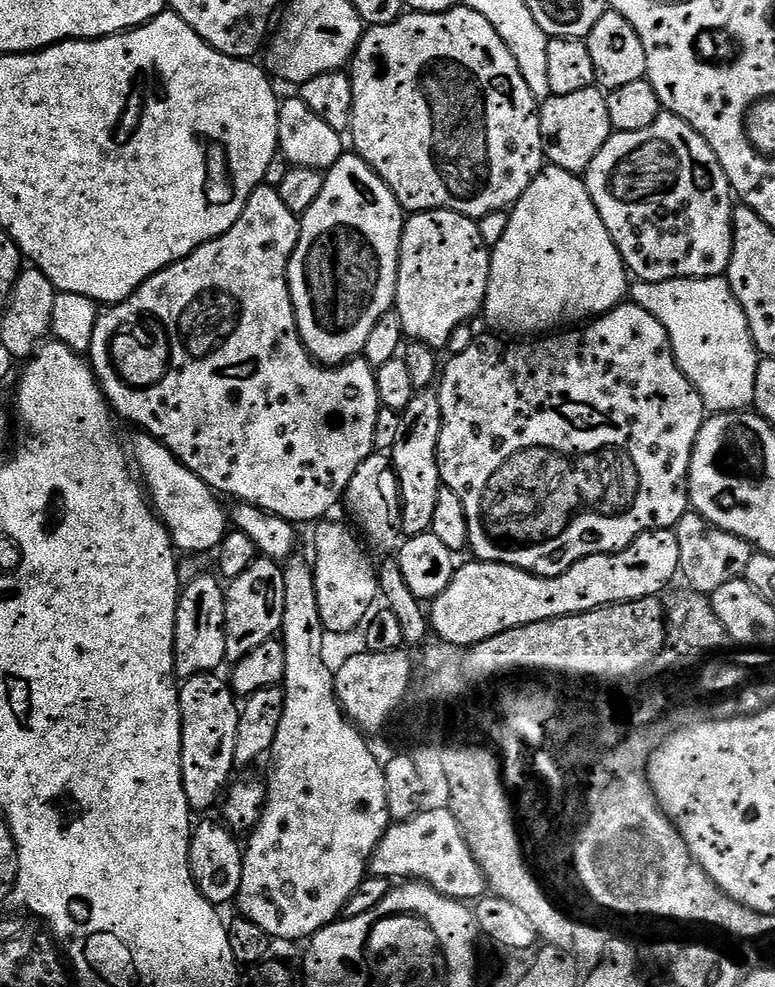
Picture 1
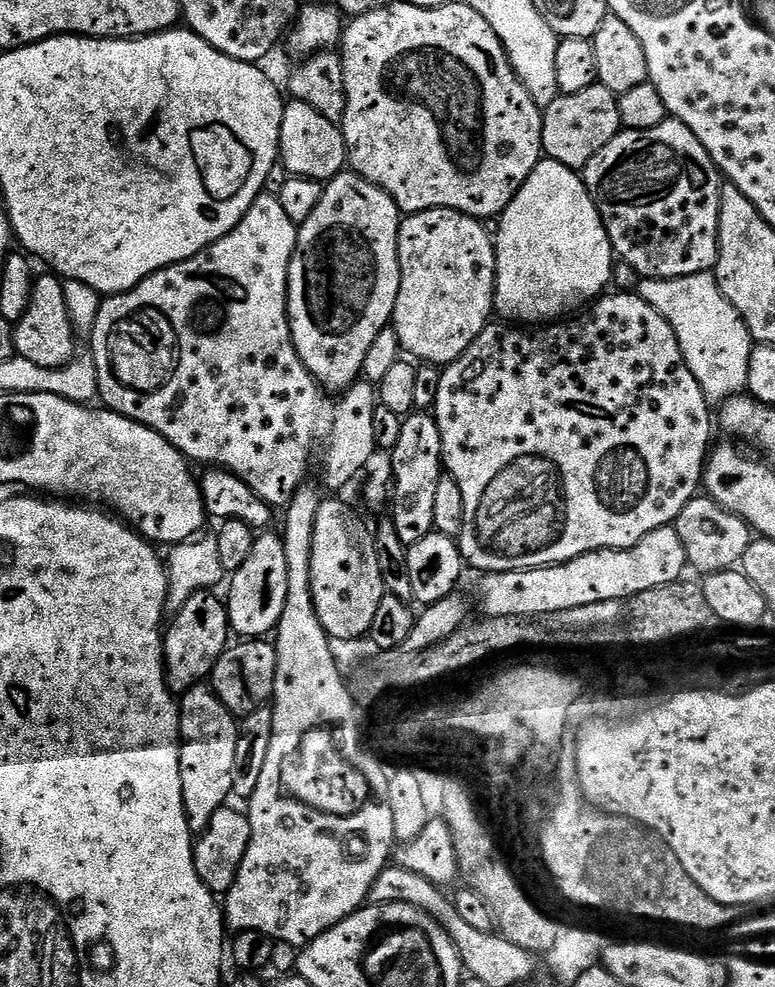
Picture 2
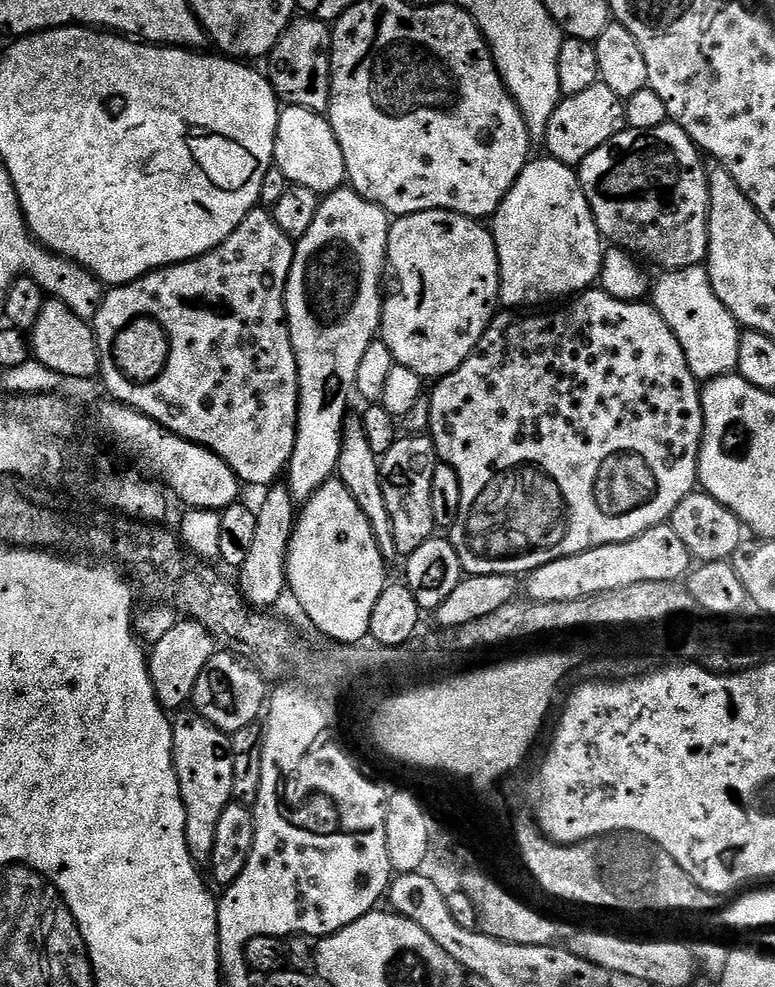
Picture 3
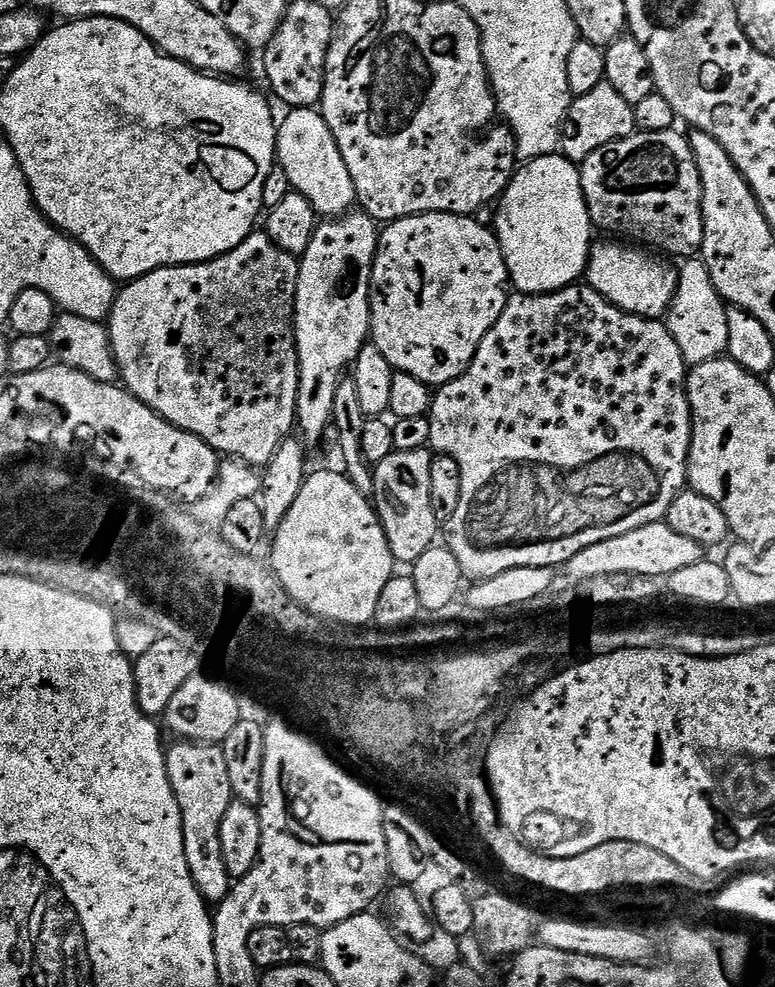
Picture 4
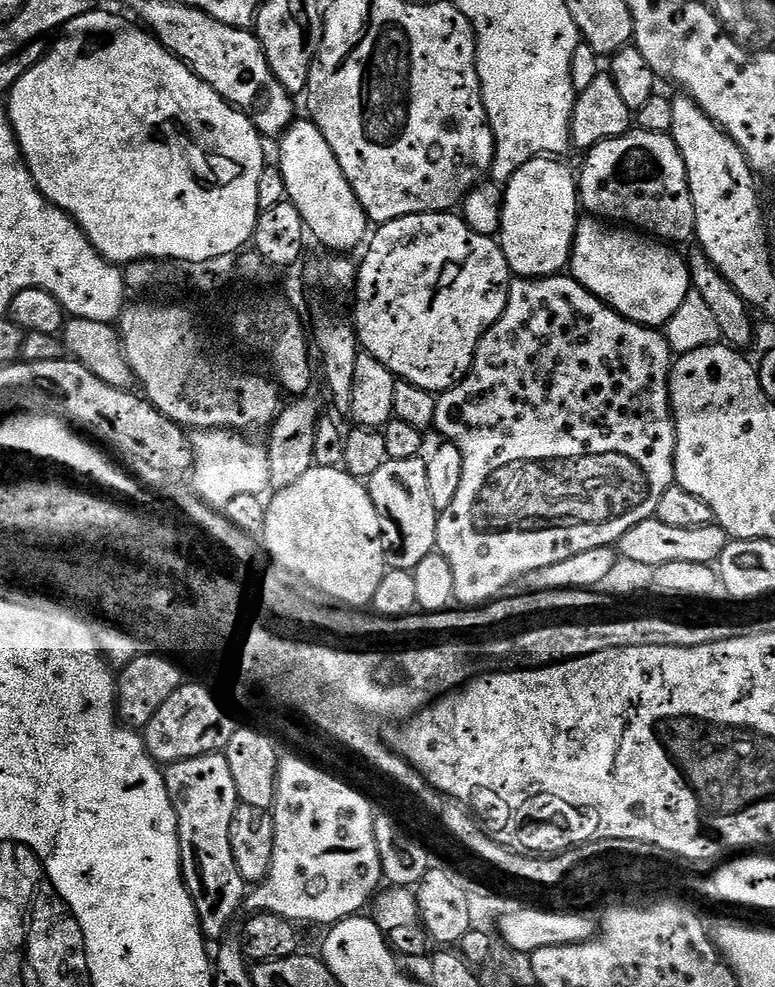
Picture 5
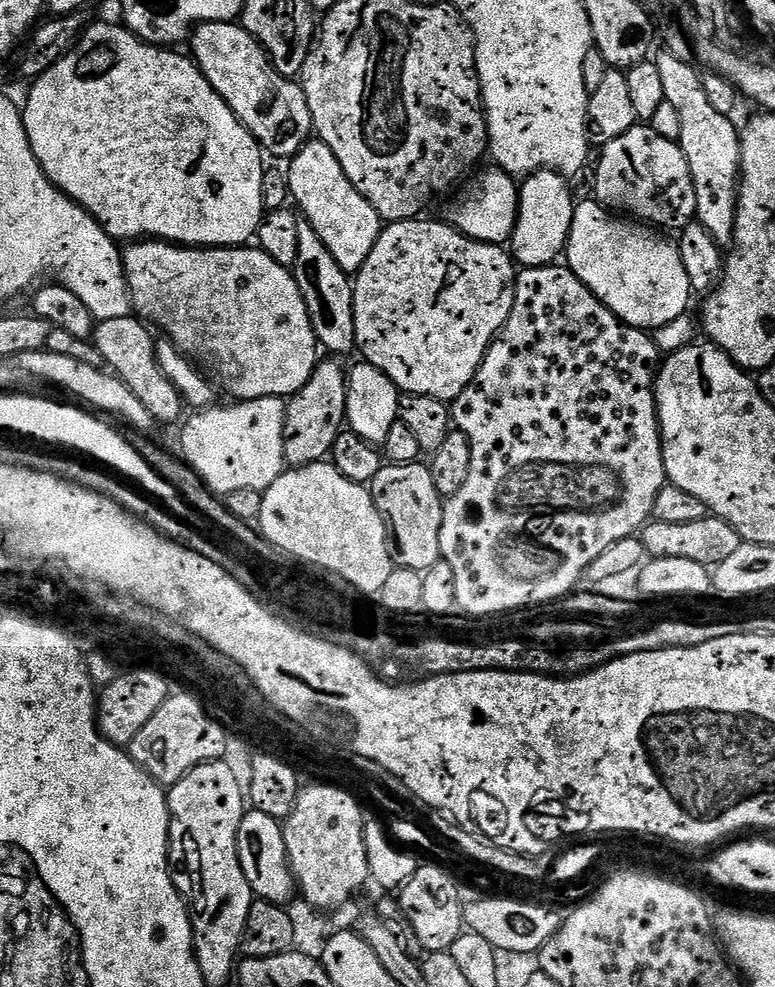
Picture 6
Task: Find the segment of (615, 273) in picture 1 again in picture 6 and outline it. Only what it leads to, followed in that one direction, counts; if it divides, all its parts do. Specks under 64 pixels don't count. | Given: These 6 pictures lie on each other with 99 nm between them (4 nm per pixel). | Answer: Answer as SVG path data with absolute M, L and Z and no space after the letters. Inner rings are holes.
M545 170L532 173L519 185L520 205L516 211L516 225L510 241L510 252L517 265L537 268L555 264L561 259L568 247L574 207L568 184L569 181L560 173Z

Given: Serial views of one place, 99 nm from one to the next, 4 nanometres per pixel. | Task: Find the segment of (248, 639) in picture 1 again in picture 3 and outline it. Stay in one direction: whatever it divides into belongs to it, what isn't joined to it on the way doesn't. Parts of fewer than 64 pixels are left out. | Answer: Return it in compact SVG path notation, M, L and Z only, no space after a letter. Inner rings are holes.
M272 486L267 489L268 497L255 509L258 527L246 562L238 570L238 592L253 609L268 610L276 605L278 596L286 589L288 575L288 547L292 531L298 519L298 504L287 487Z

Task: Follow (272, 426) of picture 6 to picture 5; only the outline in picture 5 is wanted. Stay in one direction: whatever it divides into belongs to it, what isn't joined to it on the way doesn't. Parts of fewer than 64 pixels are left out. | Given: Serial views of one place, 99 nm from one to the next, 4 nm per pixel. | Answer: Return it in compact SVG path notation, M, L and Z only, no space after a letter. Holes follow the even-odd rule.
M214 428L211 430L196 430L191 433L192 455L194 457L194 491L197 496L207 504L213 504L214 507L223 509L234 498L239 498L241 494L254 494L260 496L264 491L270 488L270 458L268 449L263 443L255 444L255 439L247 435L233 432L227 428Z

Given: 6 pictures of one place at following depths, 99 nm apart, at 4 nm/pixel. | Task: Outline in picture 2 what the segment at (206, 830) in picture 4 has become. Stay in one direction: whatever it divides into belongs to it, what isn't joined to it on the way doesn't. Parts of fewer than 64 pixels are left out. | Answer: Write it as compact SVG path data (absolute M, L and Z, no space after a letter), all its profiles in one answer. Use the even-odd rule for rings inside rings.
M207 683L183 693L180 706L180 773L182 802L190 830L199 834L210 826L210 818L229 803L234 786L234 754L238 747L238 720L216 697Z

